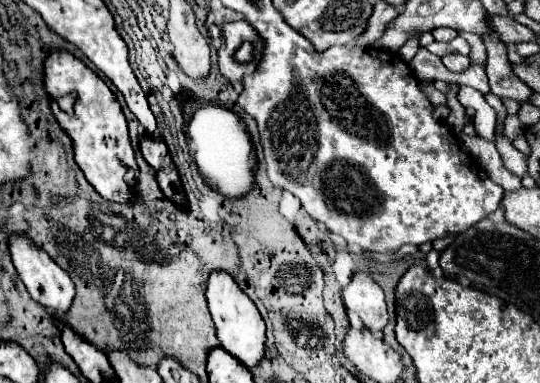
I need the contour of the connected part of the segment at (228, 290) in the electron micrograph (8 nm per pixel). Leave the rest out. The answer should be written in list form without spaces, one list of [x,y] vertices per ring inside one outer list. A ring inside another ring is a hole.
[[[211,271],[207,279],[207,305],[213,317],[217,339],[223,349],[227,349],[233,357],[237,357],[245,367],[255,367],[263,359],[265,351],[265,323],[255,303],[243,293],[243,289],[235,283],[235,279],[225,271]]]

